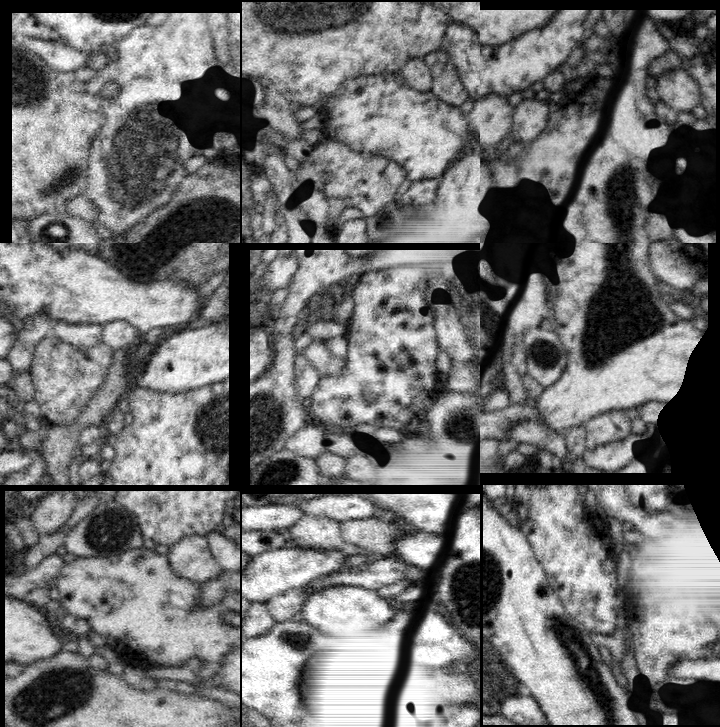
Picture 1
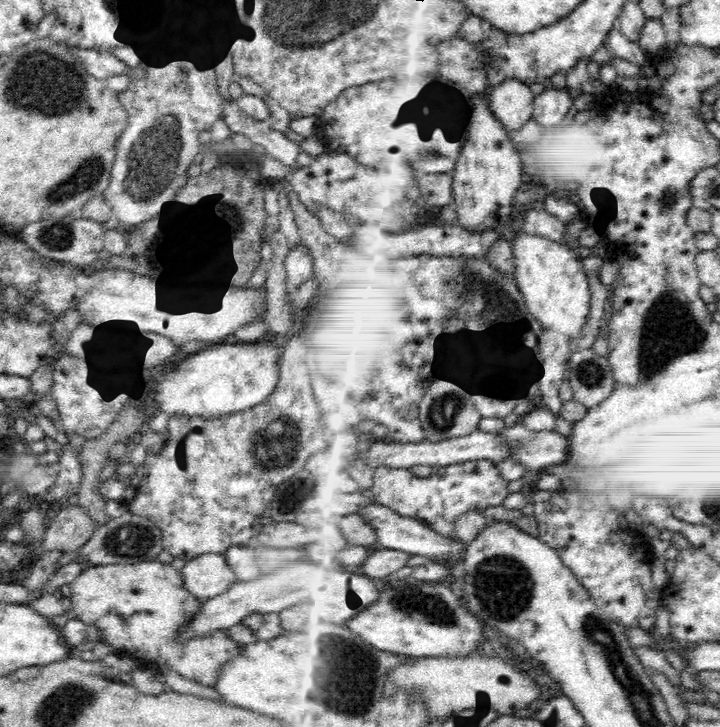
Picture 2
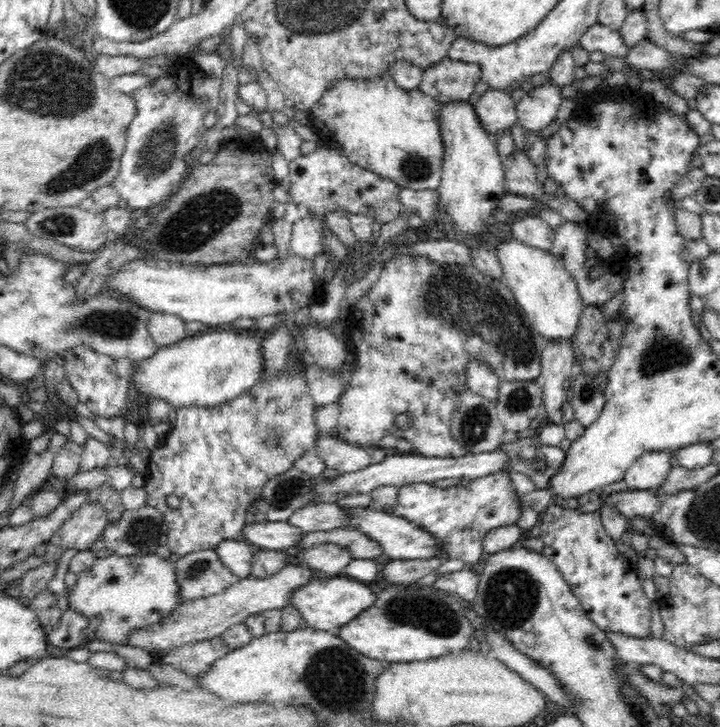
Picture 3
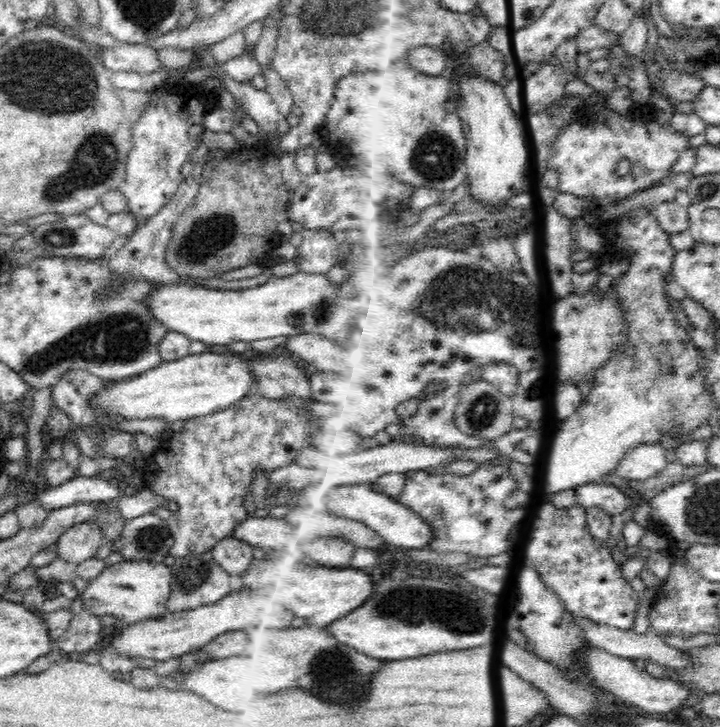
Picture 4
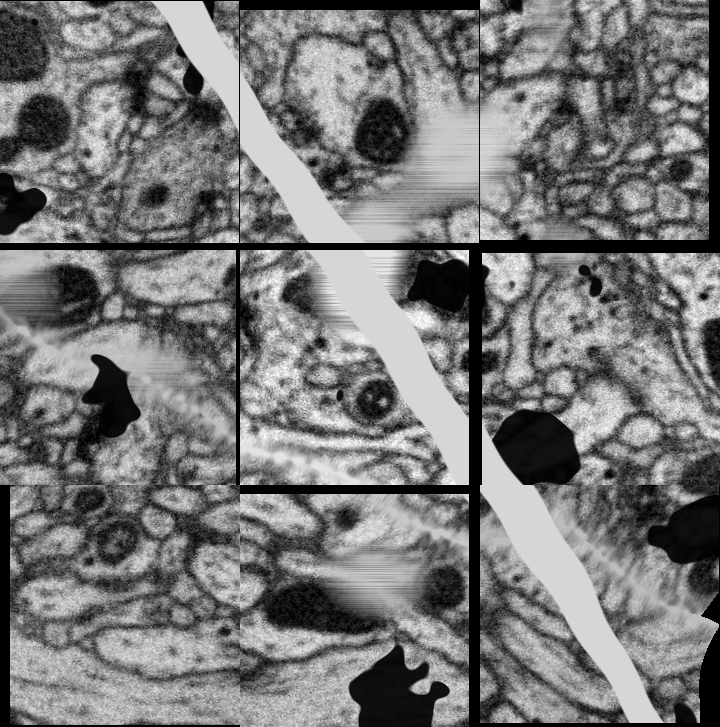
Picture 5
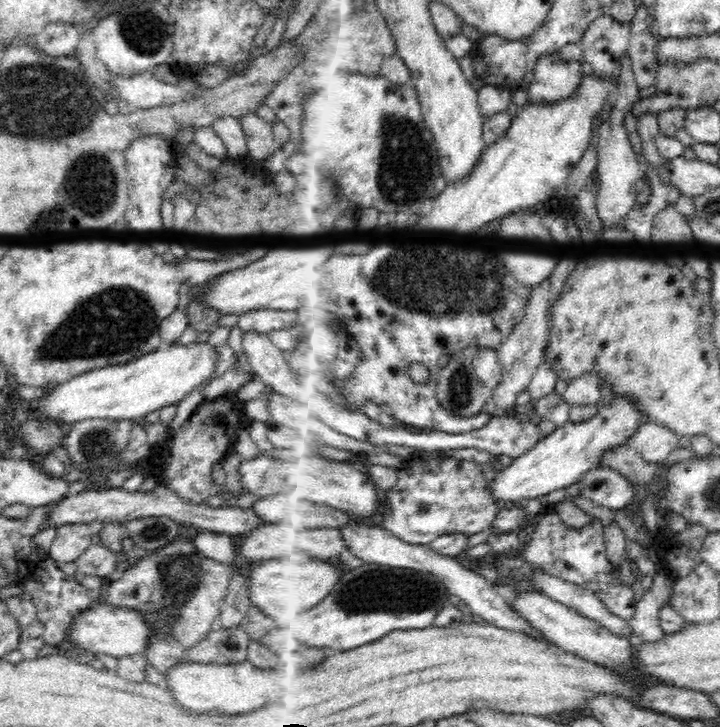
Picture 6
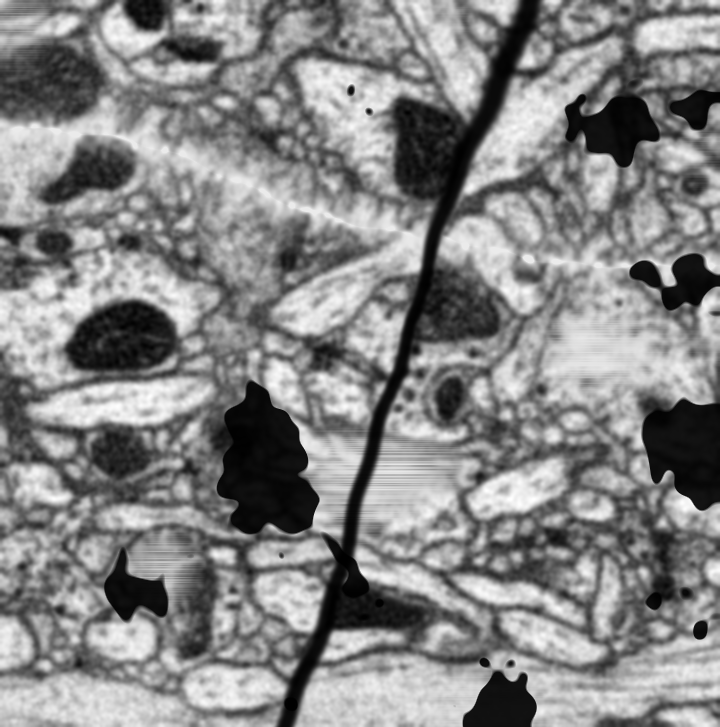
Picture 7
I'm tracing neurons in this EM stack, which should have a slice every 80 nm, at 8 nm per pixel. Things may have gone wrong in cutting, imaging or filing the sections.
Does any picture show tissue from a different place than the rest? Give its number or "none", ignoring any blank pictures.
none

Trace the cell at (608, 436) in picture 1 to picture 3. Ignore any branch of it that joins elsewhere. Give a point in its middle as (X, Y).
(648, 471)

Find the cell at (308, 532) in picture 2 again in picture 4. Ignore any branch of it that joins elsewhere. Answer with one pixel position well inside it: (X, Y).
(272, 535)

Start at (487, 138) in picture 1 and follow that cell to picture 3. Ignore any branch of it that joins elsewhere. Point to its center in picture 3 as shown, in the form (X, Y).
(497, 112)

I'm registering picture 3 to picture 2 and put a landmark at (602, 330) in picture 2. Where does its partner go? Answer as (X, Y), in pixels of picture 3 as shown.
(600, 348)

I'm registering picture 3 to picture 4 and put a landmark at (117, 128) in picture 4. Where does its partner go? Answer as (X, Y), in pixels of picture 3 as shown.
(115, 130)

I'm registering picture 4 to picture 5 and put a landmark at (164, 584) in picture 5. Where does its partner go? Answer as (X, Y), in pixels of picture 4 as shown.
(240, 617)

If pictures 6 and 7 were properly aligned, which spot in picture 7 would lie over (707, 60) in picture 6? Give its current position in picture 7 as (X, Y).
(697, 42)

